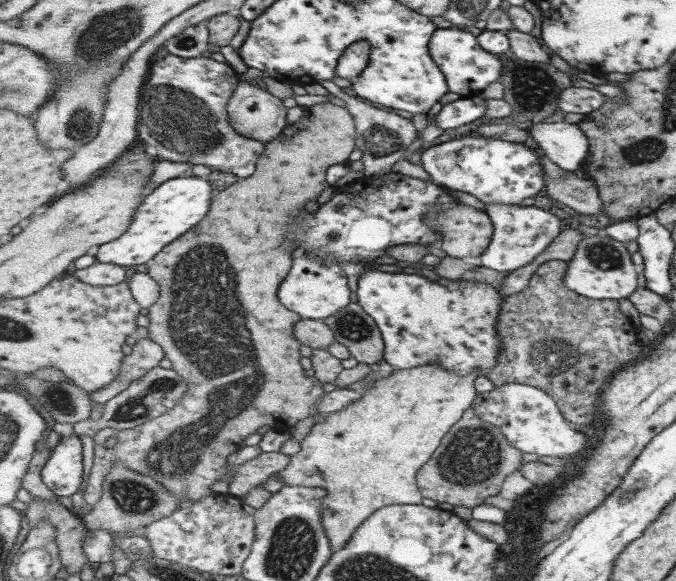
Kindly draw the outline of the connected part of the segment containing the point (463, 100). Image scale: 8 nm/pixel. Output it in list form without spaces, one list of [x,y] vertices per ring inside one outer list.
[[[481,96],[461,97],[447,103],[438,112],[435,123],[444,131],[471,124],[486,116],[488,102]]]

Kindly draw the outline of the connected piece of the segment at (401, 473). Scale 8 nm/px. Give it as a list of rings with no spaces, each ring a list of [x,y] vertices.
[[[439,364],[395,369],[388,377],[375,379],[359,402],[329,413],[327,420],[312,426],[308,436],[300,442],[301,450],[290,455],[289,464],[277,474],[284,485],[323,488],[328,493],[323,500],[322,523],[334,552],[345,548],[361,524],[381,508],[423,502],[417,474],[436,454],[445,436],[472,408],[478,396],[476,378],[477,374],[457,376]]]

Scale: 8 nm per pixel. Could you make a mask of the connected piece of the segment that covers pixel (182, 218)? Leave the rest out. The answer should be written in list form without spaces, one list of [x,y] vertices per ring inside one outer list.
[[[191,175],[173,177],[161,183],[144,200],[134,216],[132,226],[120,239],[108,242],[94,252],[96,260],[116,264],[129,269],[137,264],[150,264],[174,240],[185,235],[200,224],[212,210],[215,186],[207,178]]]

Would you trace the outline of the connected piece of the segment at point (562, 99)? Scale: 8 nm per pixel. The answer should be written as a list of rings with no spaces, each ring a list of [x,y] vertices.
[[[571,87],[561,91],[558,96],[560,110],[575,112],[575,114],[589,114],[605,104],[606,98],[594,89]]]

